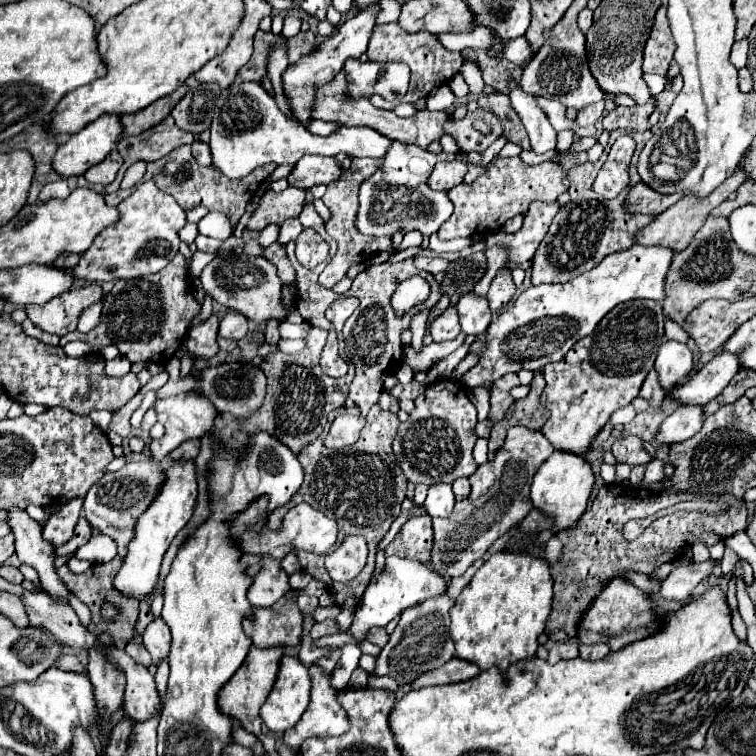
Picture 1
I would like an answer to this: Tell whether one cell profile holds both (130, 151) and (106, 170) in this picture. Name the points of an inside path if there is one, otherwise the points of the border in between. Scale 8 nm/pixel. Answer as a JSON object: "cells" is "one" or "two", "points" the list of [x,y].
{"cells":"two","points":[[105,186],[113,183],[119,169],[123,166],[124,163],[123,157],[121,157],[119,150],[116,148]]}

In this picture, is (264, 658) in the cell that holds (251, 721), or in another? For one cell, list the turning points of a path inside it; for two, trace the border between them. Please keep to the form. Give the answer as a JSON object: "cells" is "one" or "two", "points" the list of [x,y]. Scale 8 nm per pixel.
{"cells":"one","points":[[257,690]]}

